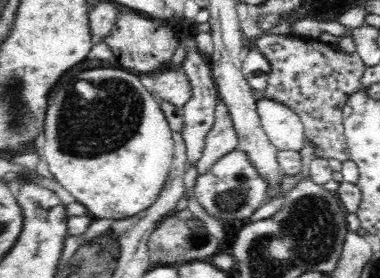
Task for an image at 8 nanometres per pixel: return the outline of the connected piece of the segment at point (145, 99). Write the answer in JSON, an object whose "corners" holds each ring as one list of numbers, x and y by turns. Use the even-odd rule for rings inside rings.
{"corners":[[116,67,70,72,54,88,44,114,42,156,62,188,84,204,93,218,121,219,151,206,164,189,174,158,174,139,156,98,140,81,140,74]]}

